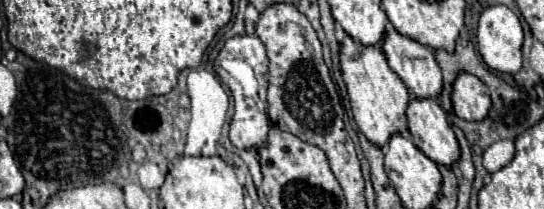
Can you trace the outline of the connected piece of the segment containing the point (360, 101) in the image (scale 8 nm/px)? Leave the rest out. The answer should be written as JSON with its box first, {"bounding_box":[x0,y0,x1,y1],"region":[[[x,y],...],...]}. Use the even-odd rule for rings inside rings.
{"bounding_box":[340,36,410,148],"region":[[[346,36],[340,50],[340,66],[348,88],[354,120],[360,132],[378,148],[388,144],[394,134],[406,134],[406,108],[410,102],[410,94],[404,82],[400,82],[400,78],[396,78],[396,74],[390,70],[384,52],[378,46],[360,46],[360,42],[352,42],[352,38]]]}

